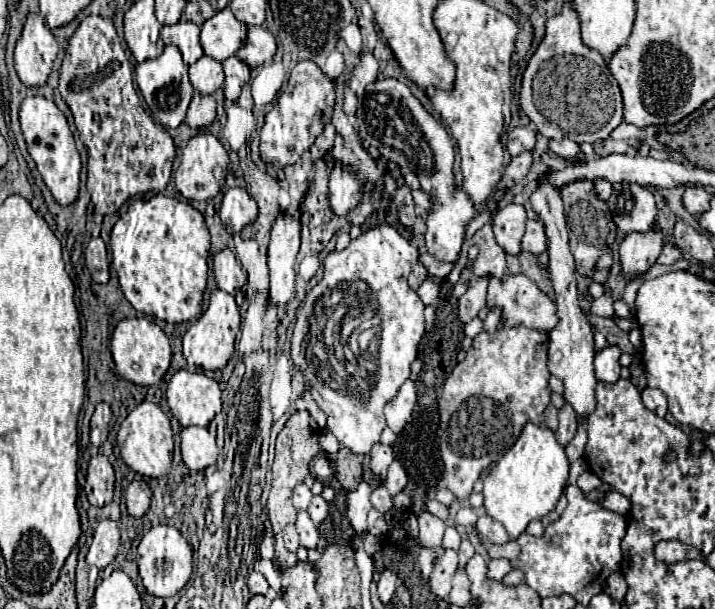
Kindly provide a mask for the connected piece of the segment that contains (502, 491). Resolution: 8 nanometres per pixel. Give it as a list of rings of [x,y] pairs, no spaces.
[[[527,422],[513,444],[513,448],[491,468],[485,478],[485,510],[489,516],[499,520],[509,540],[517,540],[531,520],[547,516],[561,496],[569,478],[569,460],[565,448],[557,442],[555,432],[549,426],[537,426]]]

